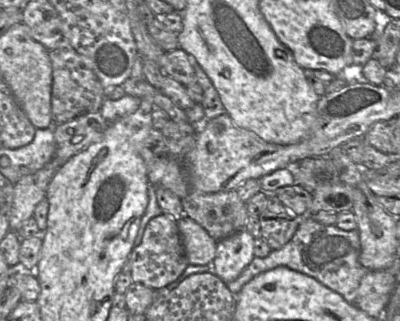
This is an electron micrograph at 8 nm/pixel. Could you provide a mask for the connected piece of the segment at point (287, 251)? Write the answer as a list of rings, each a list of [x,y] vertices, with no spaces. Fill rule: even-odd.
[[[306,216],[301,218],[295,234],[282,248],[272,249],[265,258],[254,257],[234,281],[225,284],[229,291],[236,296],[242,287],[256,275],[279,266],[285,266],[315,278],[324,286],[340,294],[347,302],[354,304],[362,277],[367,272],[373,271],[359,262],[360,250],[357,229],[344,231],[335,225],[324,225],[310,216]]]

